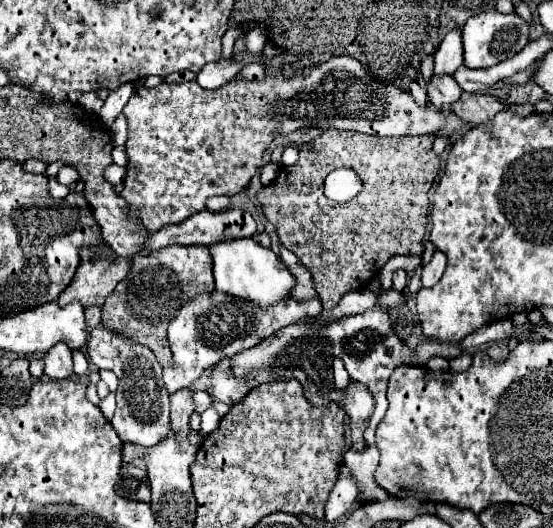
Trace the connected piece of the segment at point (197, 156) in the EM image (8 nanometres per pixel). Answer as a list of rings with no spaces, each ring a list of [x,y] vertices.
[[[335,56],[331,60],[327,60],[325,64],[317,66],[317,68],[307,68],[301,74],[295,74],[293,78],[283,78],[283,74],[279,76],[265,76],[263,82],[247,82],[247,80],[231,80],[225,86],[217,88],[217,90],[205,90],[201,88],[195,80],[193,82],[183,82],[183,84],[159,84],[157,88],[147,88],[141,86],[133,92],[133,96],[129,98],[129,102],[123,108],[123,114],[127,116],[127,126],[129,126],[129,138],[127,138],[127,176],[125,176],[125,188],[121,192],[121,196],[127,200],[127,204],[131,206],[131,212],[135,216],[141,218],[141,224],[149,230],[155,232],[167,224],[179,224],[183,220],[187,220],[191,214],[205,210],[205,202],[211,196],[219,196],[219,194],[227,194],[227,196],[235,196],[237,192],[241,192],[251,178],[257,174],[257,168],[261,168],[261,156],[265,152],[265,148],[271,144],[271,140],[277,134],[289,134],[293,130],[299,128],[319,128],[319,130],[327,130],[327,128],[337,128],[337,130],[351,130],[351,132],[363,132],[363,134],[373,134],[373,136],[413,136],[413,134],[433,134],[439,132],[445,126],[445,114],[435,112],[431,108],[421,108],[415,104],[413,96],[401,88],[395,86],[387,86],[379,80],[375,80],[363,66],[359,60],[355,60],[353,56]]]

